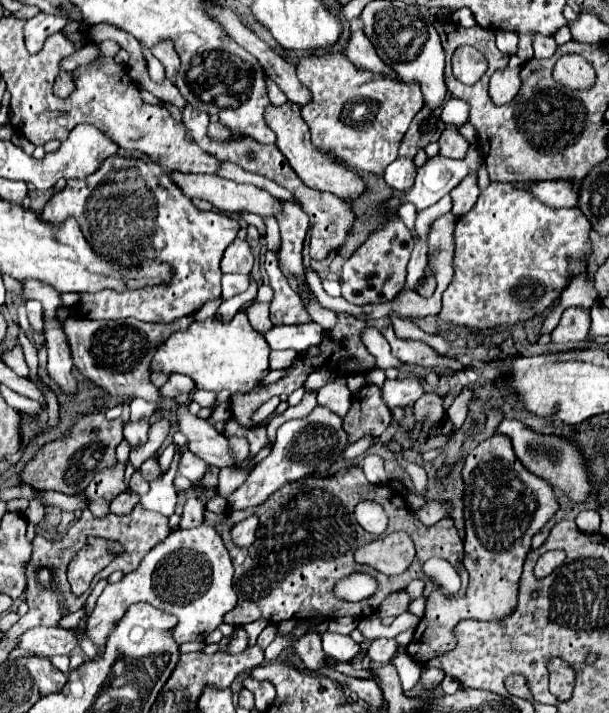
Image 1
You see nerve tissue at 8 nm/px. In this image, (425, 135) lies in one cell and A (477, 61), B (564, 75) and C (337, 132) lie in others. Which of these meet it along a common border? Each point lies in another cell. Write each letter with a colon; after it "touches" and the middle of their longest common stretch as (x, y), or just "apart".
A: apart
B: apart
C: touches (406, 131)

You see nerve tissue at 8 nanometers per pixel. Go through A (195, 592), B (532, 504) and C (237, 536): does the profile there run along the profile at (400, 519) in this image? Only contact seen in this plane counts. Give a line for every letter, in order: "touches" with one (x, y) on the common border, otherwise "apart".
A: touches (232, 583)
B: touches (463, 555)
C: touches (256, 532)

